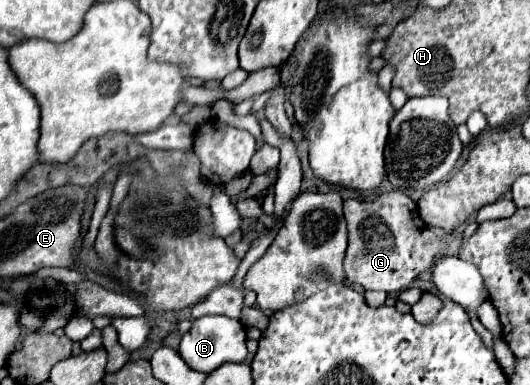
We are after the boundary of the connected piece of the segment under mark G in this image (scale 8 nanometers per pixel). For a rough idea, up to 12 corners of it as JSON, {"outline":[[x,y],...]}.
{"outline":[[402,190],[344,202],[346,280],[406,290],[448,248]]}

